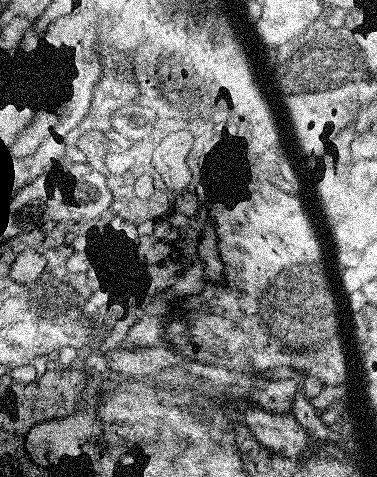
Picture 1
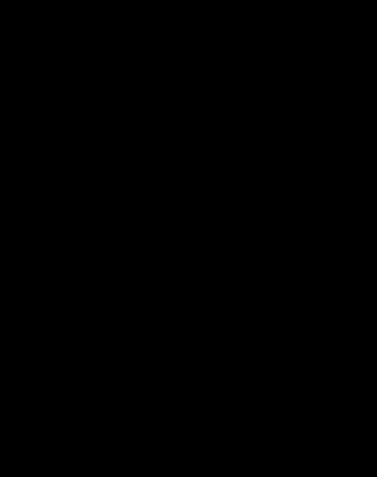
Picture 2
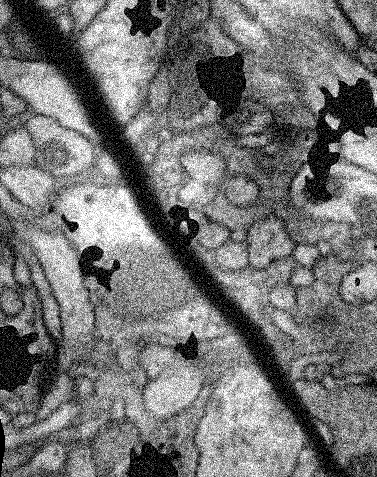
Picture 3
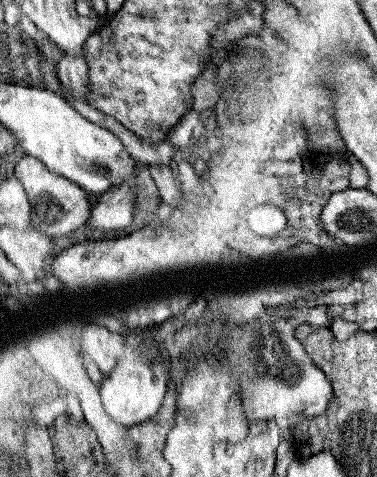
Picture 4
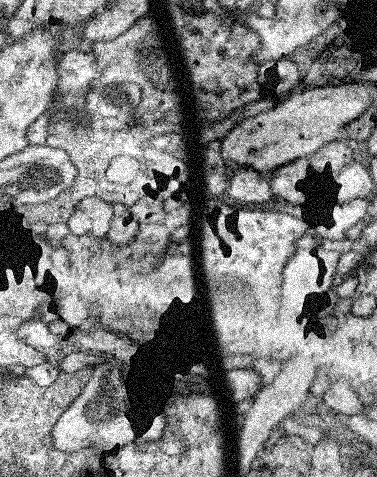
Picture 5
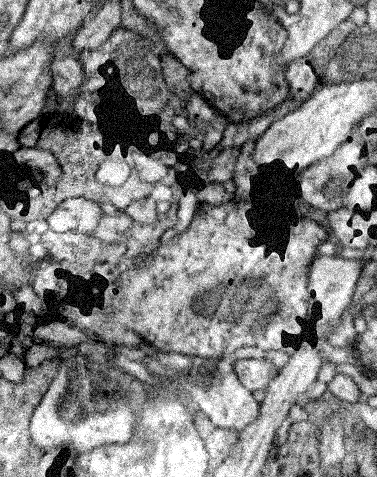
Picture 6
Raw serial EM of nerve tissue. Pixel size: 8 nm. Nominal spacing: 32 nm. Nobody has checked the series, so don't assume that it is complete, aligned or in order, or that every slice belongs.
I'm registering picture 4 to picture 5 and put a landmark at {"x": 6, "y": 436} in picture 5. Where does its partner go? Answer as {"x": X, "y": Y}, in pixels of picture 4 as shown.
{"x": 370, "y": 391}

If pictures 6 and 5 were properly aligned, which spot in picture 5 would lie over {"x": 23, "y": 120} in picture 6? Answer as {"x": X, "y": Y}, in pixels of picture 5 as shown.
{"x": 28, "y": 116}

